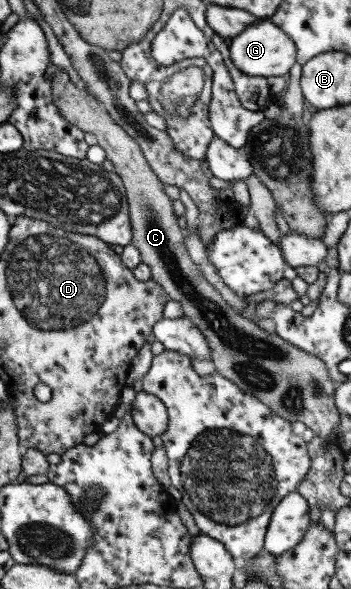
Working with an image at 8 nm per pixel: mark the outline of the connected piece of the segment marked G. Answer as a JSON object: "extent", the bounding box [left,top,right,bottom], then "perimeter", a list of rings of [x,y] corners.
{"extent":[229,19,295,77],"perimeter":[[[258,19],[230,41],[229,56],[232,64],[246,77],[286,76],[295,63],[294,43],[269,19]]]}

